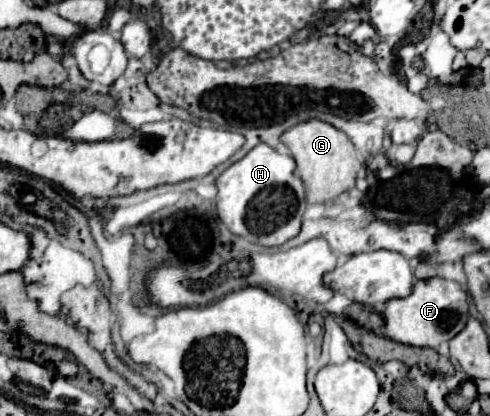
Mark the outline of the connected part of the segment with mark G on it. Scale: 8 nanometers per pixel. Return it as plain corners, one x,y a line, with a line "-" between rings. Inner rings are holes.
311,117
309,121
301,121
293,125
291,129
287,129
281,135
281,141
291,149
291,155
297,163
297,175
305,183
305,195
309,203
331,201
339,197
341,193
355,187
355,179
361,169
361,161
357,159
351,139
337,127
317,117

